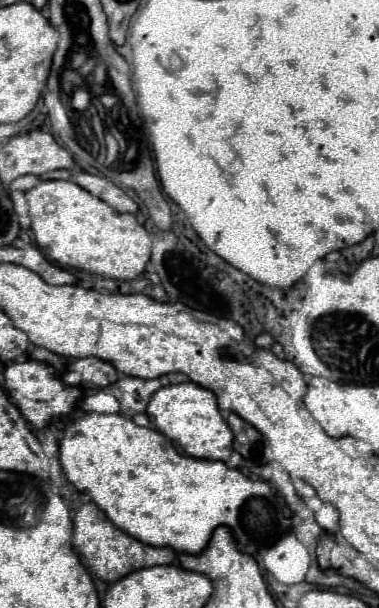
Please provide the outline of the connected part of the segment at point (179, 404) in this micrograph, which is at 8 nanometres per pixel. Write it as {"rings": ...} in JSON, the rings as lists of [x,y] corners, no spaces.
{"rings":[[[179,383],[161,387],[147,405],[147,415],[157,425],[157,429],[169,437],[171,441],[179,443],[187,455],[195,459],[209,459],[209,461],[227,461],[233,451],[233,433],[227,421],[223,419],[217,399],[209,389],[203,389],[195,383]]]}

